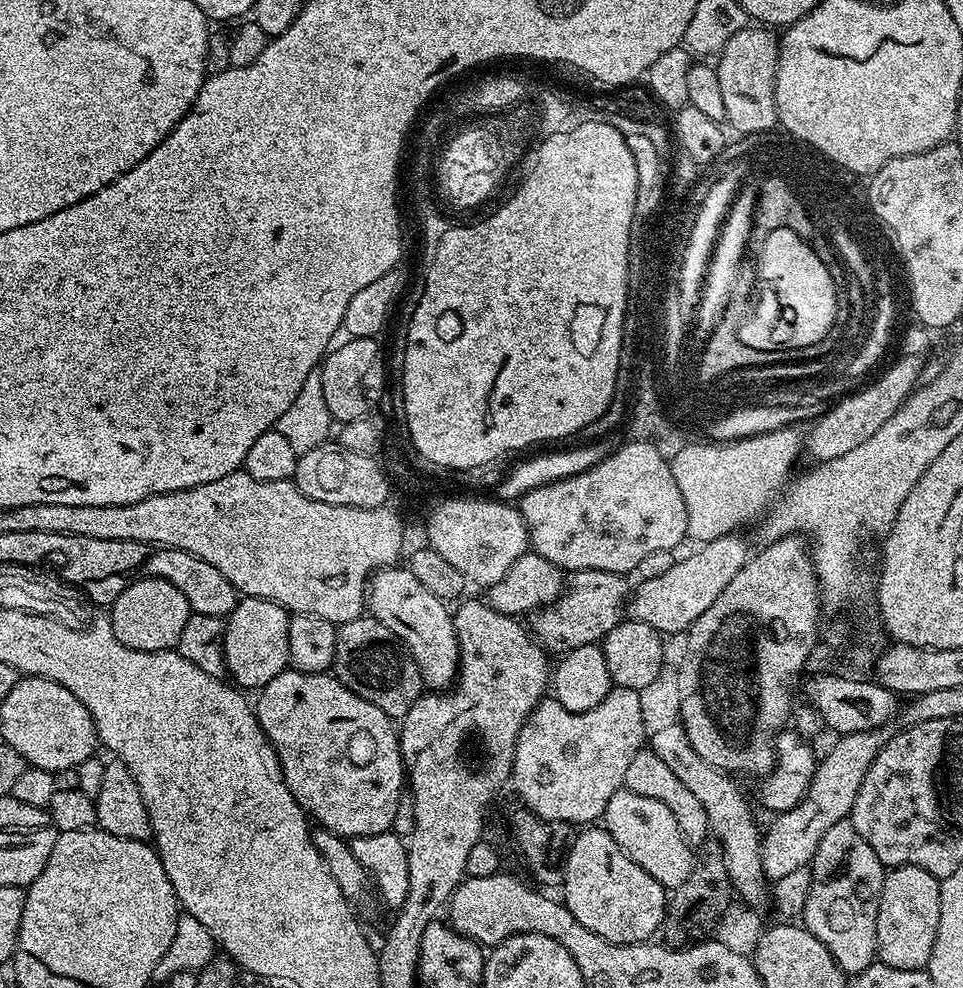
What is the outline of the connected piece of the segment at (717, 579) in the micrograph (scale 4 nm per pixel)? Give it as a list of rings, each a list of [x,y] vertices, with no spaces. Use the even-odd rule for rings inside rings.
[[[740,534],[723,536],[707,542],[701,543],[697,552],[692,552],[689,556],[680,556],[662,578],[650,578],[640,580],[635,585],[630,596],[630,616],[638,622],[646,622],[646,626],[654,626],[661,634],[668,632],[687,633],[688,627],[706,610],[710,610],[710,605],[730,586],[730,578],[742,570],[742,566],[748,561],[750,549],[746,541]]]

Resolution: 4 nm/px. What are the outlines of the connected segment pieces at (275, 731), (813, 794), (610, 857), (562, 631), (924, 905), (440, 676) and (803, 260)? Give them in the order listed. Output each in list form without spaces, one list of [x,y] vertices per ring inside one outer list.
[[[285,670],[265,688],[259,689],[257,696],[260,697],[254,700],[256,721],[276,751],[290,794],[294,794],[305,813],[319,827],[345,838],[389,831],[406,788],[404,757],[400,755],[400,737],[393,717],[358,698],[358,694],[342,686],[335,675],[323,672]]]
[[[889,722],[882,728],[843,734],[825,756],[819,757],[804,797],[789,812],[779,813],[773,819],[776,821],[763,833],[760,853],[765,881],[771,882],[791,874],[793,870],[809,867],[816,856],[818,842],[822,842],[822,834],[826,834],[834,822],[851,817],[854,798],[858,798],[858,786],[862,786],[862,778],[866,778],[866,770],[870,770],[874,758],[878,758],[881,750],[896,735],[898,728],[894,725]]]
[[[588,826],[583,829],[584,832],[575,837],[572,842],[572,847],[568,850],[568,855],[562,865],[562,889],[564,888],[564,896],[562,902],[570,910],[570,914],[574,914],[574,918],[578,918],[578,922],[582,922],[582,926],[586,926],[586,930],[594,930],[594,934],[598,934],[602,938],[606,938],[611,944],[643,944],[651,941],[652,936],[660,928],[660,923],[665,923],[666,909],[669,907],[670,900],[666,895],[666,889],[661,886],[654,878],[650,876],[638,864],[634,862],[634,858],[630,858],[630,854],[626,854],[622,850],[622,846],[618,846],[618,842],[614,842],[614,838],[607,832],[603,826]]]
[[[606,570],[572,572],[567,577],[566,587],[560,597],[531,617],[533,620],[530,628],[535,639],[549,653],[556,652],[555,654],[603,641],[604,636],[610,634],[610,630],[614,630],[614,626],[620,623],[620,611],[623,608],[625,611],[626,601],[630,596],[630,584],[628,588],[624,580],[627,579],[621,573]]]
[[[902,866],[891,869],[884,877],[880,891],[880,905],[876,919],[876,950],[879,963],[894,966],[894,970],[924,970],[930,962],[934,942],[938,934],[940,917],[940,880],[918,866]]]
[[[406,566],[380,569],[369,579],[366,589],[367,615],[382,622],[382,626],[386,626],[386,630],[393,632],[396,639],[403,643],[418,666],[421,681],[432,690],[451,689],[460,670],[460,647],[456,627],[452,624],[453,613],[450,608],[448,612],[448,608],[449,605],[434,594],[430,594],[430,590],[426,590],[426,586],[422,586],[422,582],[418,582],[418,578],[414,578],[414,574]]]
[[[792,227],[776,228],[765,238],[760,248],[760,261],[756,264],[756,276],[760,279],[760,297],[738,329],[746,346],[762,351],[806,347],[830,332],[838,315],[837,281]]]

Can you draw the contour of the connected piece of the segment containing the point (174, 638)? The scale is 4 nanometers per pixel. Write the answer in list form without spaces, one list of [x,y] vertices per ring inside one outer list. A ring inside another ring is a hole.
[[[145,575],[132,581],[110,606],[110,619],[114,638],[130,650],[139,652],[167,652],[175,649],[182,638],[192,607],[186,602],[182,590],[159,576]]]

